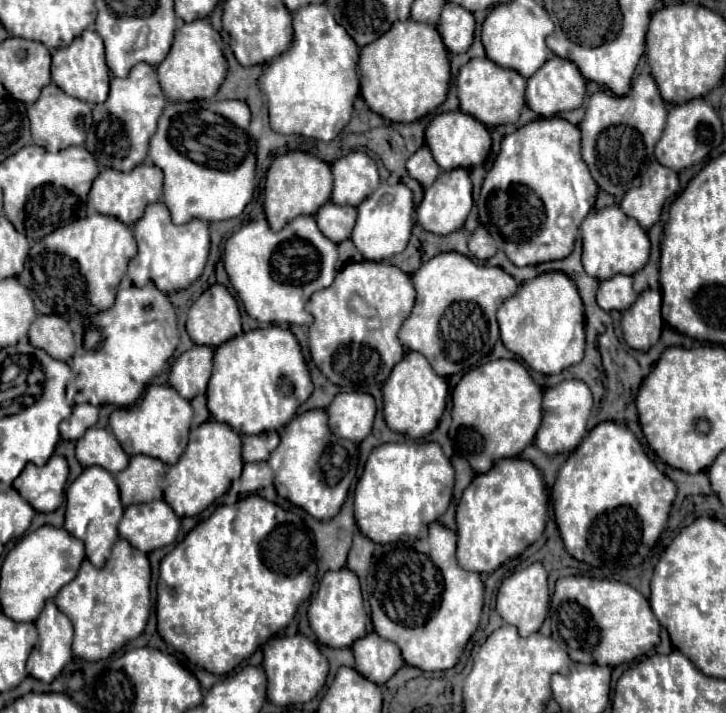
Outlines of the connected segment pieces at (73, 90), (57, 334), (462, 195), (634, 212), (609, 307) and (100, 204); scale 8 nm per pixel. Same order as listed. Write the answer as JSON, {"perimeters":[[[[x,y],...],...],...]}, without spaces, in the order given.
{"perimeters":[[[[85,29],[69,47],[57,49],[53,53],[51,77],[53,83],[59,85],[67,95],[87,103],[103,103],[109,93],[109,67],[105,63],[105,49],[99,33],[93,29]]],[[[37,315],[29,327],[29,341],[59,361],[67,361],[75,351],[69,323],[55,315]]],[[[451,169],[437,177],[437,181],[425,189],[425,197],[417,207],[417,223],[421,223],[423,229],[437,233],[437,235],[449,235],[463,227],[469,211],[473,207],[471,199],[471,177],[467,169]]],[[[657,161],[649,165],[639,187],[633,187],[621,199],[621,209],[639,221],[643,229],[649,229],[659,221],[663,203],[679,191],[679,177],[673,169],[659,165]]],[[[613,275],[611,279],[599,283],[597,303],[605,311],[625,311],[635,299],[637,293],[633,291],[633,279],[629,275]]],[[[141,163],[129,173],[107,167],[93,181],[93,187],[89,191],[89,205],[103,215],[111,215],[123,221],[125,225],[133,225],[137,219],[141,219],[143,209],[149,203],[155,203],[161,197],[161,193],[163,193],[163,171],[153,163]]]]}

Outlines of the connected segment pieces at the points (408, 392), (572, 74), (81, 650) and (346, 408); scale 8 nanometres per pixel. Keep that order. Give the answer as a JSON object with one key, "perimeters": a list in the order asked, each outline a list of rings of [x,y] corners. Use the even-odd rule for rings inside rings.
{"perimeters":[[[[409,351],[403,357],[403,361],[399,361],[393,367],[389,379],[385,381],[385,385],[382,385],[385,423],[389,425],[389,429],[409,435],[411,439],[425,437],[427,433],[431,433],[437,427],[437,423],[445,411],[448,393],[447,381],[431,369],[427,359],[421,353]]],[[[551,57],[543,63],[543,67],[527,79],[527,91],[525,99],[527,105],[541,117],[555,117],[561,111],[573,111],[583,105],[585,97],[585,79],[579,73],[577,65],[573,61],[561,59],[561,57]]],[[[119,539],[105,567],[93,567],[87,559],[79,567],[77,577],[67,583],[55,597],[55,603],[75,627],[73,655],[85,661],[101,661],[111,657],[127,641],[137,639],[147,625],[151,610],[151,565],[145,553]]],[[[337,393],[327,407],[329,429],[343,439],[361,443],[375,419],[375,399],[369,393]]]]}

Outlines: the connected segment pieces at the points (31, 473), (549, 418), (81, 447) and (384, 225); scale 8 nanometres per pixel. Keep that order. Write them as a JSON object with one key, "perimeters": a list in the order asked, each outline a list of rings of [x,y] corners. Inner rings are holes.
{"perimeters":[[[[53,455],[47,465],[25,465],[23,473],[13,481],[13,487],[19,489],[21,497],[41,513],[55,511],[65,497],[69,467],[65,457]]],[[[567,379],[561,381],[555,387],[545,389],[543,395],[543,421],[541,427],[535,435],[535,445],[547,453],[547,455],[557,455],[557,453],[571,453],[587,433],[587,419],[593,409],[593,395],[591,389],[577,379]]],[[[91,427],[85,431],[85,435],[77,441],[75,455],[79,461],[83,461],[83,467],[101,465],[111,473],[123,471],[129,463],[129,455],[121,449],[115,435],[109,429],[99,427]]],[[[381,183],[371,197],[367,197],[359,207],[357,207],[357,223],[351,235],[351,241],[359,249],[359,253],[369,259],[369,261],[383,261],[387,257],[393,257],[401,251],[405,251],[411,229],[415,225],[413,215],[415,215],[415,203],[413,203],[413,191],[405,183]]]]}

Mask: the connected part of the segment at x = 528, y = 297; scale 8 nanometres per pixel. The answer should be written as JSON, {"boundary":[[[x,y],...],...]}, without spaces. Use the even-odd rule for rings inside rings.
{"boundary":[[[559,271],[541,273],[519,285],[517,293],[511,295],[497,311],[501,323],[503,345],[517,353],[531,369],[553,375],[563,369],[577,365],[585,351],[585,315],[579,291],[575,283]]]}

